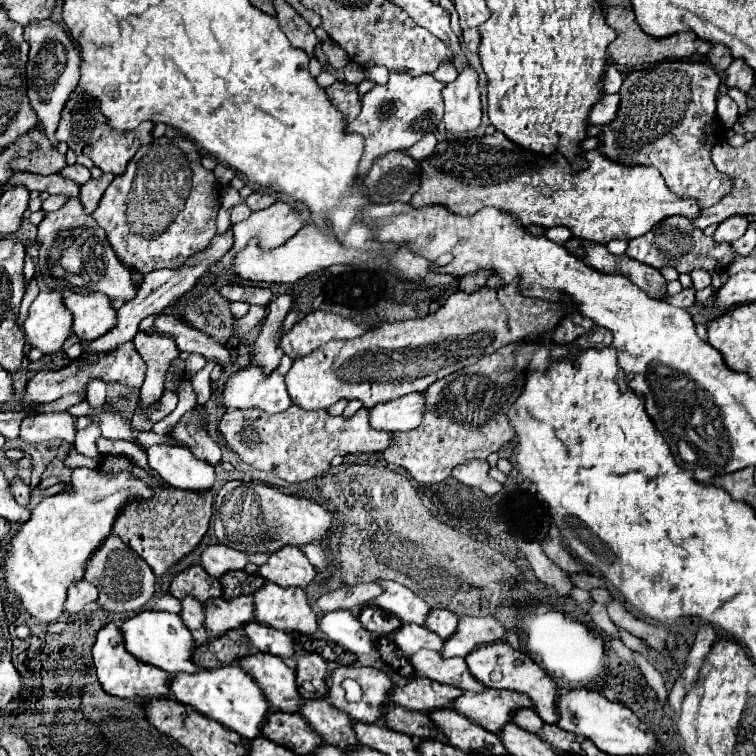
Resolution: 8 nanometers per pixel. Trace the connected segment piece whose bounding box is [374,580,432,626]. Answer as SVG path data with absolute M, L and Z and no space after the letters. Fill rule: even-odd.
M380 580L380 586L384 588L384 592L374 600L376 606L384 608L386 612L392 612L402 622L420 626L426 624L426 616L432 608L424 600L420 600L412 590L390 580Z

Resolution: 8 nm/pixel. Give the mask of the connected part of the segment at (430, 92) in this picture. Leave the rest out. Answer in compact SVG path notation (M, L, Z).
M392 72L388 84L374 86L368 94L364 94L360 116L346 126L348 134L356 132L364 138L364 154L356 174L358 178L364 178L368 174L374 158L396 150L406 150L412 144L416 144L424 134L436 132L436 126L444 114L444 104L440 94L442 88L444 84L434 80L432 74L422 74L412 78L406 72L402 74Z

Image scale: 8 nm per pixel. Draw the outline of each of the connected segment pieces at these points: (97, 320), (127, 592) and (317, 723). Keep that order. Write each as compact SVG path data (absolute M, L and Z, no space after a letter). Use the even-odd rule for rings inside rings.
M90 292L88 296L84 294L72 294L64 300L66 308L72 312L74 316L74 334L82 340L82 342L92 342L96 340L98 336L104 336L106 332L110 332L114 326L116 326L116 310L112 308L110 300L102 294L102 292Z
M110 534L104 540L104 544L100 546L100 550L96 550L92 560L88 562L86 580L98 588L98 592L100 592L98 604L104 610L140 612L144 608L144 604L154 596L156 576L154 576L152 568L140 556L136 556L136 552L132 552L118 536Z
M306 700L300 708L300 714L330 746L336 746L344 752L358 746L352 718L344 716L344 712L334 708L328 700Z

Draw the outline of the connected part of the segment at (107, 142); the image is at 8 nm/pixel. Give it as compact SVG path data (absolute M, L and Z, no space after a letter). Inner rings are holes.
M74 94L74 96L70 96L70 100L66 102L66 106L62 110L62 120L60 120L56 138L58 138L58 142L66 142L76 154L86 154L94 162L94 166L98 166L102 172L112 172L114 176L120 176L126 172L126 164L132 160L136 150L140 146L152 142L152 128L154 128L152 122L144 122L136 130L116 132L104 124L102 114L94 106L82 102Z

